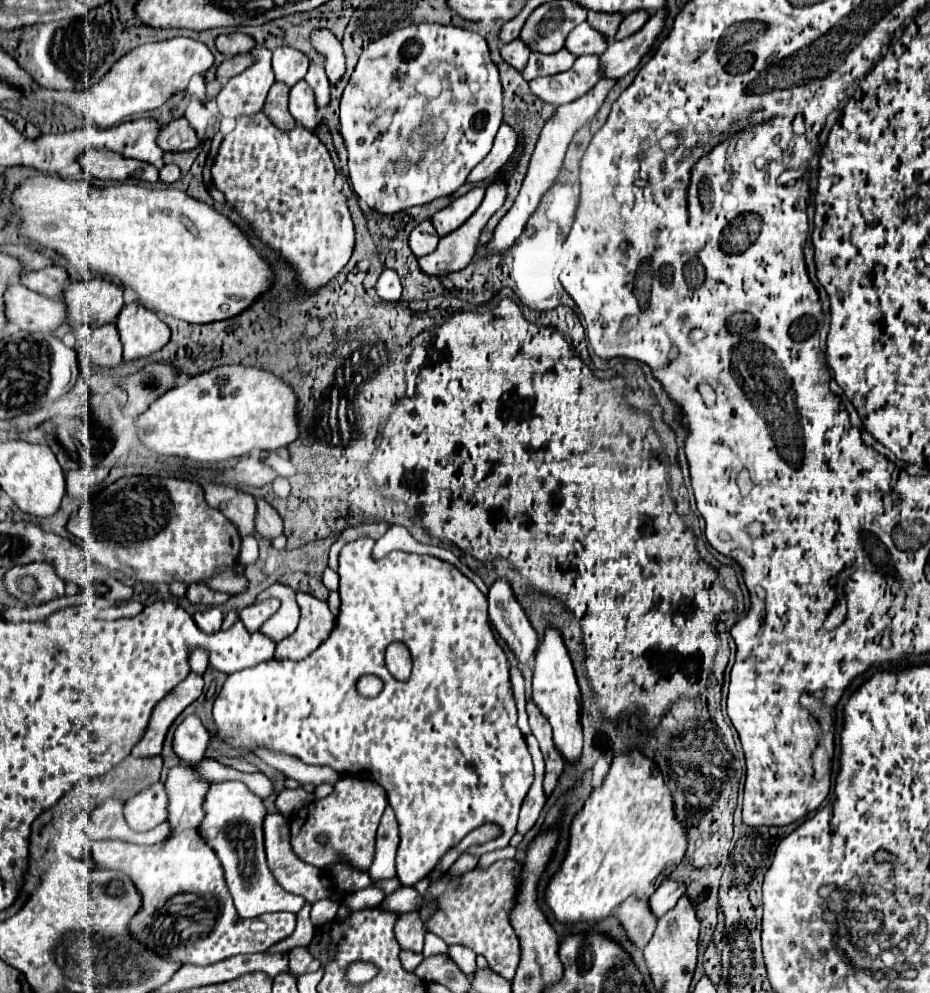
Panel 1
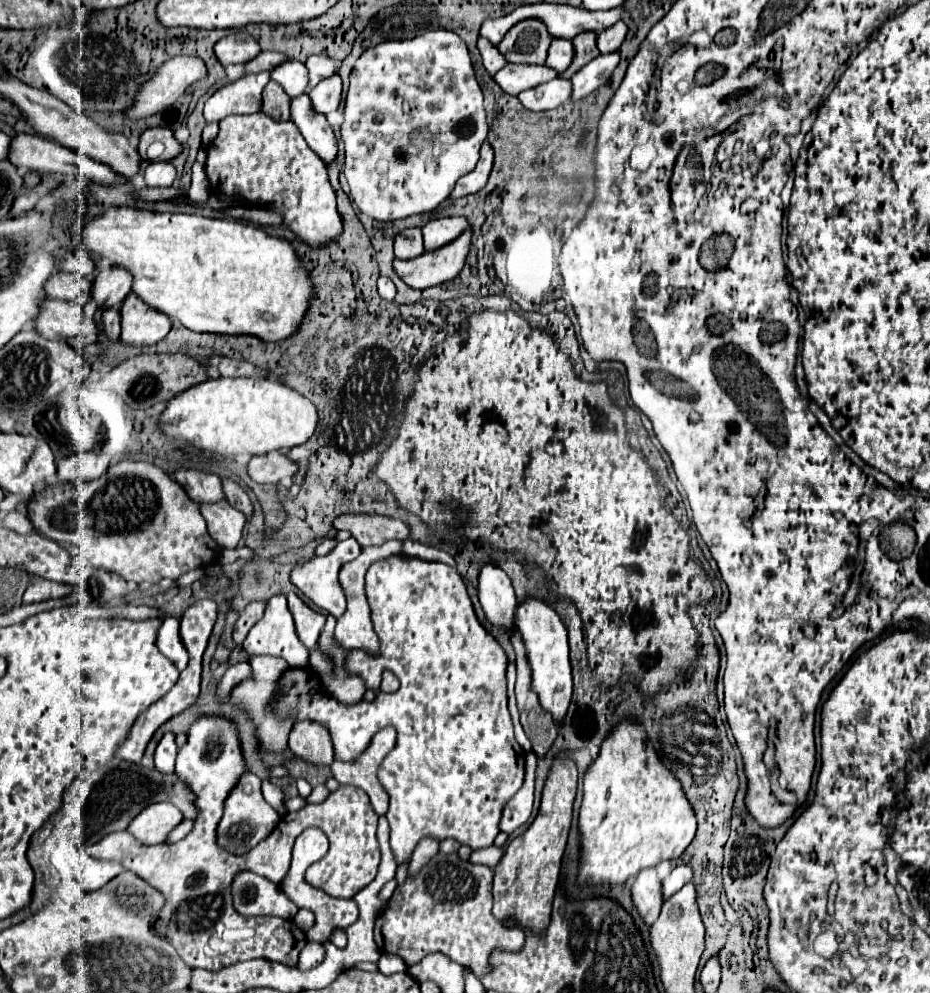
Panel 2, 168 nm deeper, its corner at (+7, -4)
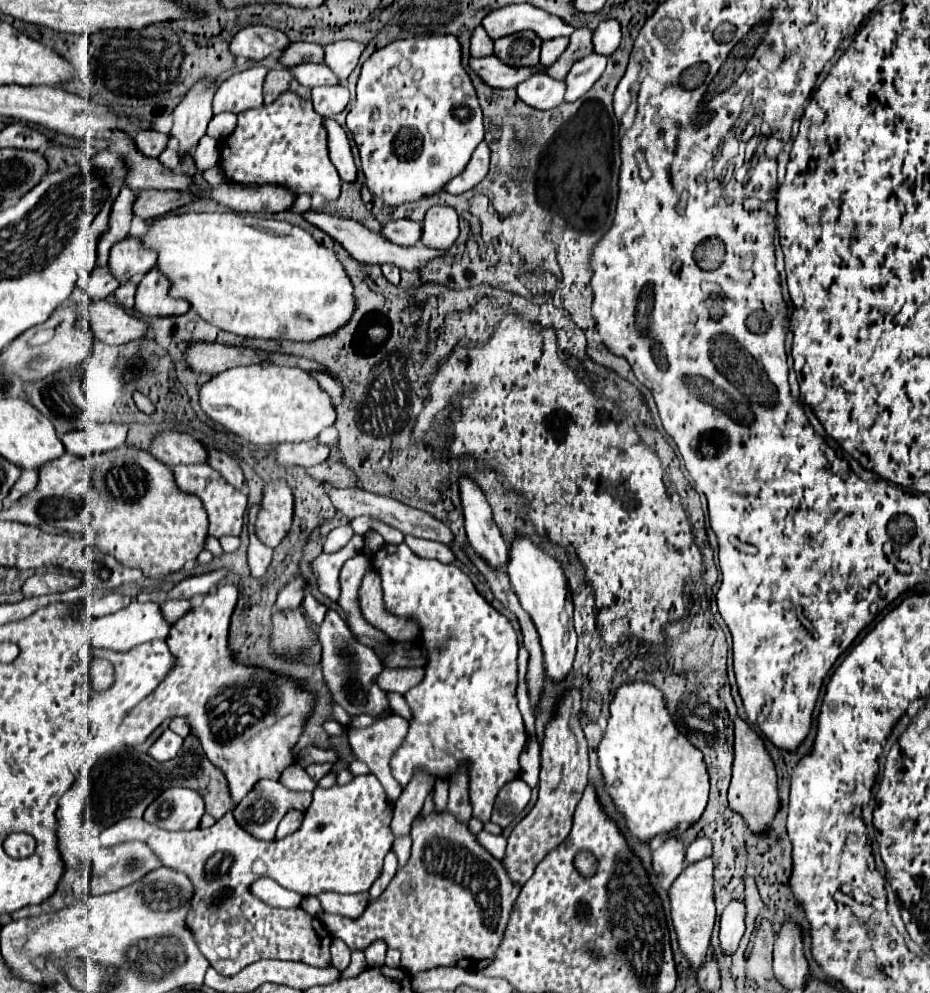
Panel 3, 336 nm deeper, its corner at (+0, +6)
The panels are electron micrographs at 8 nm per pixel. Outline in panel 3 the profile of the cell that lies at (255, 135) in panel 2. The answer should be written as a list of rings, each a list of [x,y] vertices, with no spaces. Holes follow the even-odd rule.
[[[285,90],[273,104],[241,112],[237,118],[237,128],[221,146],[221,168],[227,180],[237,184],[271,182],[293,192],[319,192],[325,200],[339,198],[341,178],[329,160],[323,118],[313,112],[311,100],[297,96],[293,90]]]

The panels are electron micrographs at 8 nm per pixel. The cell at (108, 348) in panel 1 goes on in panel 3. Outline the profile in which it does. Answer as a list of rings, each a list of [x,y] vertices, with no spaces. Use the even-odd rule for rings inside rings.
[[[125,282],[125,284],[121,284],[121,286],[115,290],[117,302],[119,302],[127,312],[133,310],[133,304],[135,304],[135,290],[137,290],[137,286],[135,286],[133,282]]]

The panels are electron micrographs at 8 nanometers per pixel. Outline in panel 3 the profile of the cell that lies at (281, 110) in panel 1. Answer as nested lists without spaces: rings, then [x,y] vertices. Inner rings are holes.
[[[281,68],[281,70],[271,70],[267,76],[265,76],[265,84],[263,84],[263,104],[271,104],[283,90],[295,90],[299,96],[305,96],[309,98],[311,96],[311,88],[305,88],[301,86],[293,76],[291,76],[291,70],[287,68]]]

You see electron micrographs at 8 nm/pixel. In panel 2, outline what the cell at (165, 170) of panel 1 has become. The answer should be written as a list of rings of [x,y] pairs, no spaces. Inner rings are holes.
[[[150,162],[144,176],[146,176],[146,186],[150,186],[150,188],[168,188],[176,180],[176,170],[170,162]]]

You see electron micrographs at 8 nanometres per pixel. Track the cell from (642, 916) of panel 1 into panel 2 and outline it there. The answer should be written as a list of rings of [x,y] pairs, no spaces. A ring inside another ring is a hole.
[[[654,868],[642,870],[634,878],[630,892],[632,892],[632,904],[638,910],[642,922],[646,926],[652,926],[660,914],[660,908],[662,908],[662,888],[656,878],[656,870]]]

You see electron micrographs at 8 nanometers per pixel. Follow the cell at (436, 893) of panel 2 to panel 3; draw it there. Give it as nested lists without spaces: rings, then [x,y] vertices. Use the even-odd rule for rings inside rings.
[[[433,810],[427,816],[417,816],[411,824],[411,838],[413,848],[407,864],[397,870],[389,886],[367,906],[361,918],[349,920],[345,916],[323,912],[319,916],[321,924],[351,950],[365,950],[375,940],[383,940],[387,948],[401,950],[401,968],[409,974],[439,966],[459,966],[469,972],[487,968],[495,958],[497,944],[501,944],[501,936],[509,924],[509,912],[513,910],[513,900],[517,900],[521,886],[513,884],[505,866],[477,844],[477,838],[469,832],[467,824],[457,822],[447,810]]]

